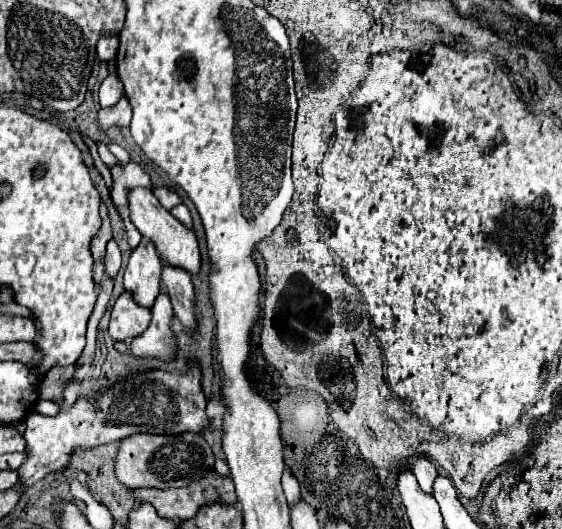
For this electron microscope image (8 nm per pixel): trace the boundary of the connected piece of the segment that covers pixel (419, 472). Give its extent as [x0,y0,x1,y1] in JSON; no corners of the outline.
[413,458,439,494]

